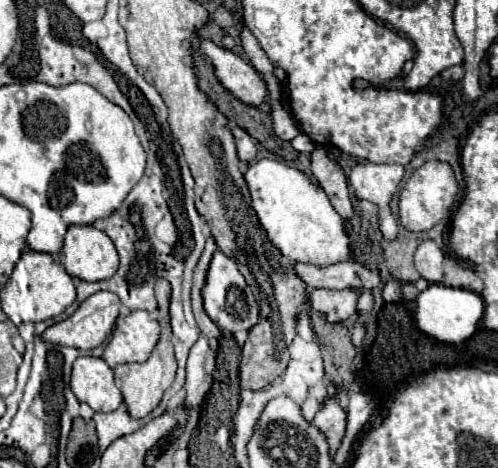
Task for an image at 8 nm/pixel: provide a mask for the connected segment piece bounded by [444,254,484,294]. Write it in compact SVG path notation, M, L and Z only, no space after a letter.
M446 254L446 262L444 262L444 284L446 286L454 286L454 288L464 288L476 294L482 294L482 280L476 276L476 272L472 268L462 266L456 258L452 258L450 254Z

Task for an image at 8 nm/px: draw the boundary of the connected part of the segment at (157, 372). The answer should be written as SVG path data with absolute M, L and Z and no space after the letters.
M158 278L158 282L156 282L156 300L158 300L158 322L162 326L162 336L160 336L152 356L142 364L120 364L114 368L118 388L122 390L124 402L128 406L128 414L132 418L146 418L160 404L166 388L170 388L170 384L174 382L174 376L176 376L176 358L174 358L174 348L170 342L172 330L170 330L170 316L168 316L170 282L164 278Z

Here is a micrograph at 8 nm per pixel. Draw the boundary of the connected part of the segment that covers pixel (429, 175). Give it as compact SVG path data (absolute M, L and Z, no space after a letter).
M426 162L426 164L422 164L410 176L410 180L404 184L404 188L400 190L400 212L398 212L400 224L406 230L412 230L412 232L430 230L450 212L450 206L456 198L456 192L458 192L458 182L454 178L454 170L452 170L450 164L446 164L446 162Z

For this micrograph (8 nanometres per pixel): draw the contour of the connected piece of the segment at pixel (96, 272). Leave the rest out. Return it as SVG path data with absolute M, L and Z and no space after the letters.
M70 226L64 236L60 264L70 276L98 282L116 274L118 252L102 230L94 226Z

